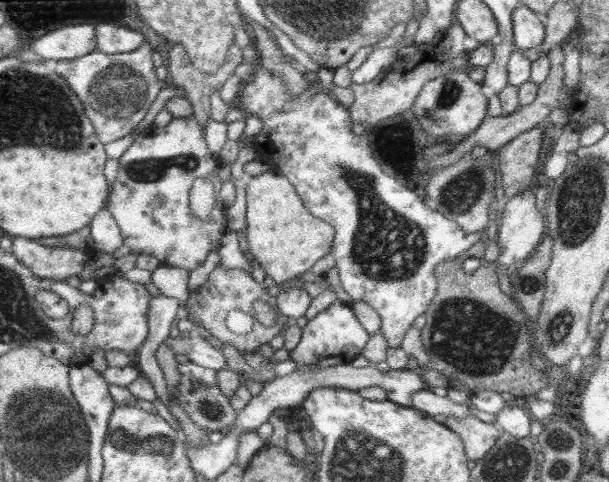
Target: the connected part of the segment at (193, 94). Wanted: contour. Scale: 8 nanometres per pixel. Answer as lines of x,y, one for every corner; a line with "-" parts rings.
233,42
231,47
228,49
225,61
221,64
221,67
217,68
217,71
213,75
198,70
191,63
189,56
186,54
185,48
181,44
172,45
169,52
165,54
165,58
165,64
168,67
167,69
169,73
168,84
187,92
187,99
192,103
192,108
194,109
193,116
200,123
203,131
205,131
205,124
212,114
210,110
211,94
219,92
221,86
225,83
225,81
227,81
227,79
229,79
231,73
234,73
234,69
240,63
243,63
241,48

